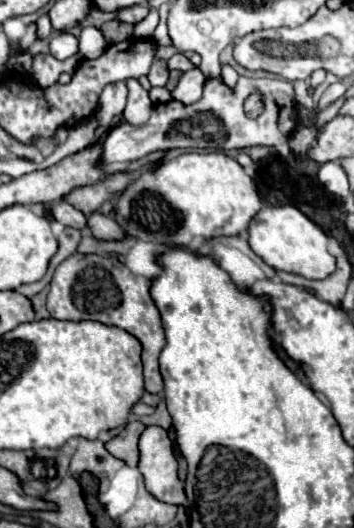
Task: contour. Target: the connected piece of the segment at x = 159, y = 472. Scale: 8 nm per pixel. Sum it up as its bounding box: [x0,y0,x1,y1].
[139,426,185,504]

